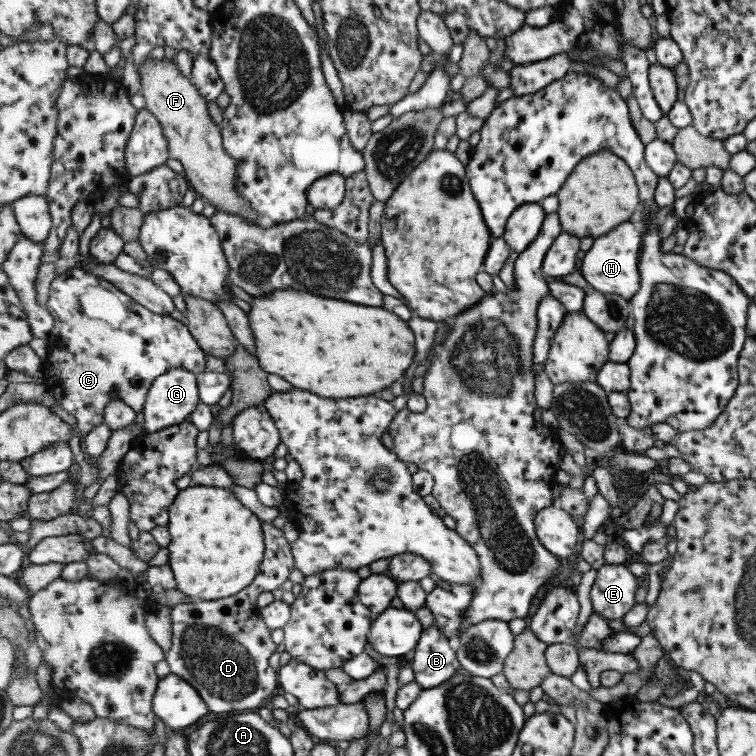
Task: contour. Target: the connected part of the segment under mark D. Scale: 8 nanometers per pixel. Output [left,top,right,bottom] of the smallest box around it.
[166,522,295,712]

